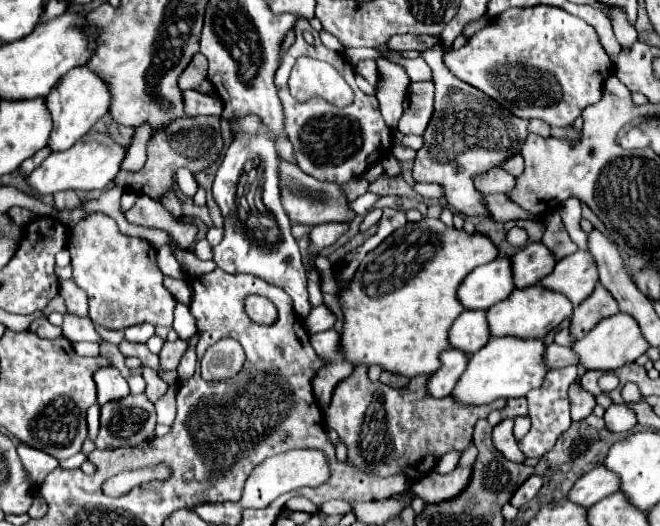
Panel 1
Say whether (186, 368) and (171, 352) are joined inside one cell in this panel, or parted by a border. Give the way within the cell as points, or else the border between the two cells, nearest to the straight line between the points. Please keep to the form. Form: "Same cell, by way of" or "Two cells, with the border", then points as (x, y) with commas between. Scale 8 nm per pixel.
Two cells, with the border (176, 370), (180, 364), (181, 358), (183, 357), (187, 348), (189, 347), (189, 343), (187, 342), (187, 340)

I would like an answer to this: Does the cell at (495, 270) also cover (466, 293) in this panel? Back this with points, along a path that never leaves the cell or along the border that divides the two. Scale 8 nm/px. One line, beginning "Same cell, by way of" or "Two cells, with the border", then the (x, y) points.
Same cell, by way of (479, 279)

